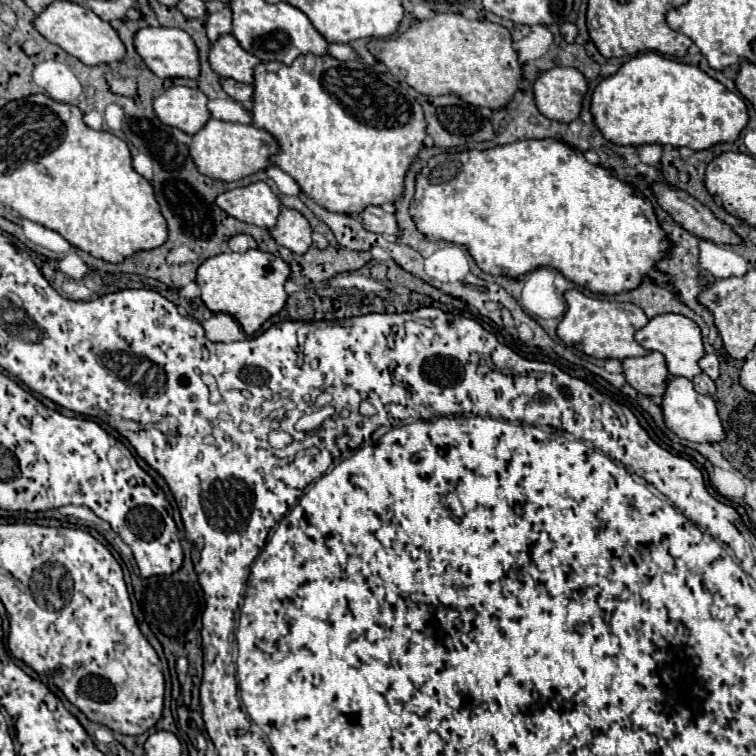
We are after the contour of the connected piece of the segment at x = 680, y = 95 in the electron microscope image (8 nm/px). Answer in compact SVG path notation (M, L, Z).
M656 52L638 54L624 62L616 74L604 78L592 92L590 112L602 136L620 146L670 144L674 148L686 146L692 150L706 150L720 142L734 142L748 122L748 110L738 94L726 90L718 80L710 78L700 68L672 58L664 58Z

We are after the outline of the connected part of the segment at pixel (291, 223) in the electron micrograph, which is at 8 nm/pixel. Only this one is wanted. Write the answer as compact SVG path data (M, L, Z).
M282 208L278 214L278 224L274 228L270 228L272 238L292 250L294 254L304 254L310 248L310 236L312 236L312 228L308 224L308 220L292 208Z

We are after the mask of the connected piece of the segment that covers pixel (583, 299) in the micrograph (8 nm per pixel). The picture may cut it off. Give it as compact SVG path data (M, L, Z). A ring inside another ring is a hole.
M566 290L564 300L566 300L566 312L556 326L556 336L566 346L574 346L586 356L600 358L600 360L606 358L624 360L628 356L646 354L646 350L634 340L636 330L640 330L648 322L648 318L644 316L644 312L640 312L640 308L636 308L636 304L590 298L578 290Z

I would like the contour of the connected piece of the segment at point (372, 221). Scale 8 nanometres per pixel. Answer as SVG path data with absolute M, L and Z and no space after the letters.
M368 206L368 208L364 208L360 212L360 222L370 232L396 236L396 220L392 220L392 214L384 212L380 206Z

